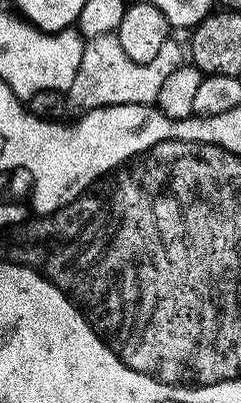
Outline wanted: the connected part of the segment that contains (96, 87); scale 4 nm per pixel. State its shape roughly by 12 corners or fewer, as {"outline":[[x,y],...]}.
{"outline":[[119,37],[85,41],[66,108],[104,106],[152,100],[185,63],[170,38],[146,65]]}

